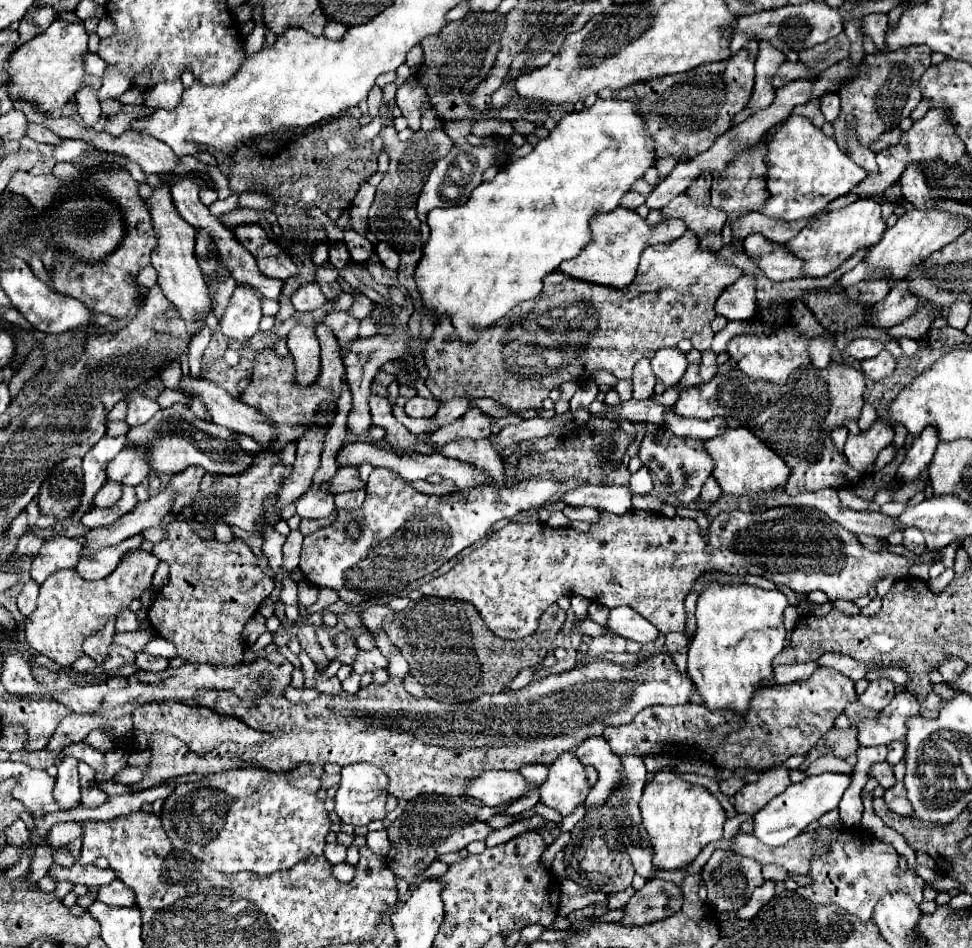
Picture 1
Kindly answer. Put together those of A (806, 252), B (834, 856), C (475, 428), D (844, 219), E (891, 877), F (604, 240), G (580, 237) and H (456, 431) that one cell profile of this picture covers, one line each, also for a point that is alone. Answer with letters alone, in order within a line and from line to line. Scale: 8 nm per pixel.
A D
B E
C H
F
G

